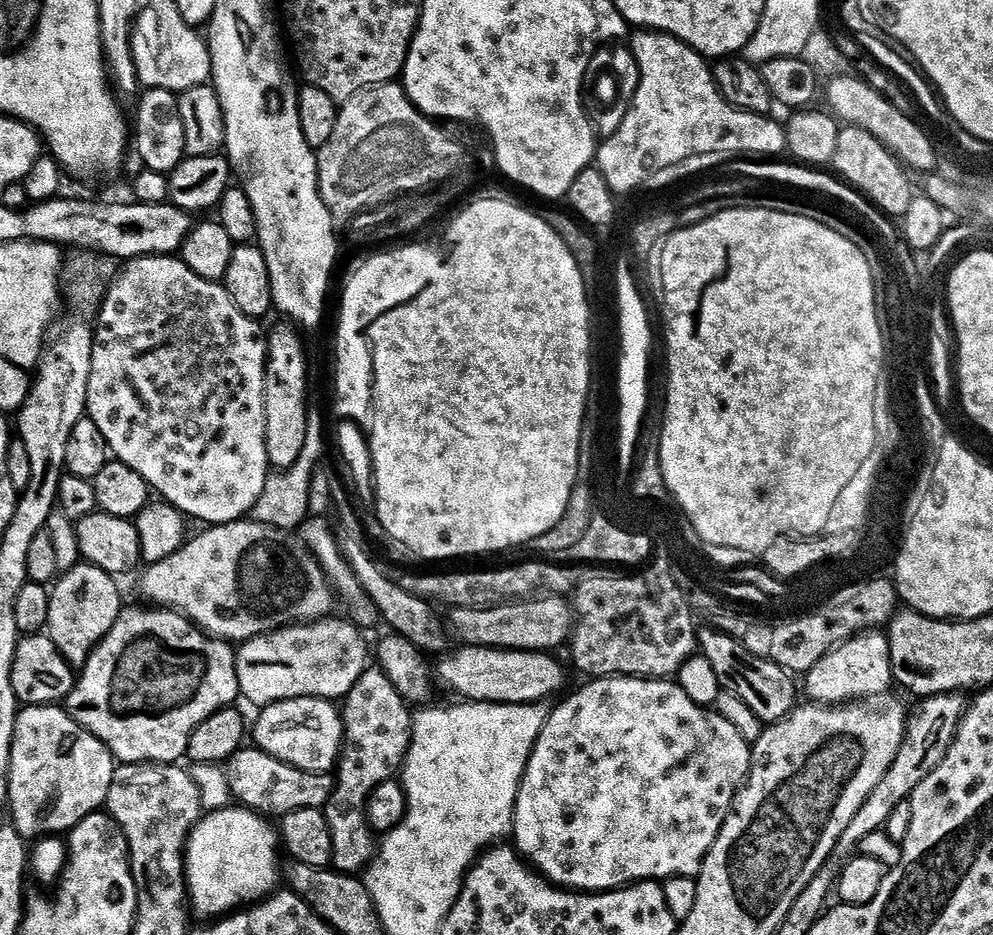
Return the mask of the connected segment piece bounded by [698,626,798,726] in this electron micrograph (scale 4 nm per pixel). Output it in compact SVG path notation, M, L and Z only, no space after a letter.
M719 627L700 628L698 632L698 648L699 651L710 662L710 666L714 666L714 674L720 677L721 681L732 692L736 692L736 696L761 720L761 725L767 726L775 724L777 720L784 720L789 716L792 709L797 707L798 699L796 700L796 688L798 692L798 684L796 684L791 675L784 671L782 666L778 666L774 662L770 662L766 658L758 658L754 654L750 654L750 650L746 650L746 646L742 646L737 640L731 636L725 636L720 631Z

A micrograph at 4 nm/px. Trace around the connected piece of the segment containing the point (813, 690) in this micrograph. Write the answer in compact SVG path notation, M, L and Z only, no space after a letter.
M848 642L843 645L843 647L834 648L831 652L826 653L819 662L813 666L809 672L803 677L802 680L802 688L808 691L807 699L809 701L815 702L817 704L822 704L825 706L839 706L845 702L852 702L855 701L857 698L876 698L879 697L881 694L887 693L889 691L888 687L893 687L894 684L894 669L892 666L892 653L891 651L884 650L884 652L880 652L880 648L876 644L854 644L858 642Z

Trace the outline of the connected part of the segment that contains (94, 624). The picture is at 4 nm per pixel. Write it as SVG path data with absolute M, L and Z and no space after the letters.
M87 562L73 563L69 567L68 573L61 575L50 588L50 614L48 615L48 626L46 635L54 642L69 664L79 666L88 660L88 655L92 652L92 647L103 638L104 635L111 633L116 627L116 623L122 619L120 612L120 588L116 585L117 581L109 572L102 570L98 566Z

